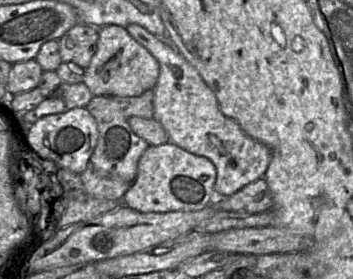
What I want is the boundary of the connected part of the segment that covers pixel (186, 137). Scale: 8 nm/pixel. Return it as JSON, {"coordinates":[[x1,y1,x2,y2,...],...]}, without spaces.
{"coordinates":[[129,24,126,31,140,45,146,48,159,62,160,73,154,91,154,115,169,136,169,142,195,155,208,158,216,168,214,183,215,199,227,197,250,182,263,177,271,159,269,148,249,137,238,123,226,117,219,109,214,92,205,84,197,70,172,46,150,33,138,24]]}

